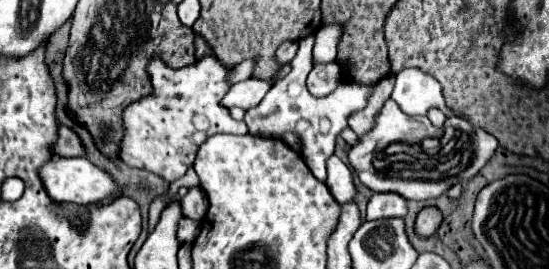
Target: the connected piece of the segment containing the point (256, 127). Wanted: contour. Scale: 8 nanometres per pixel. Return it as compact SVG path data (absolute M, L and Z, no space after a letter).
M309 35L305 39L299 41L299 51L291 61L291 73L277 81L271 91L263 97L263 101L245 111L245 123L249 127L251 135L261 135L261 137L281 137L283 133L295 133L301 141L301 155L303 161L307 163L307 167L313 171L313 175L319 181L327 179L325 173L325 161L333 155L335 149L335 139L339 137L339 133L347 127L347 119L351 113L365 109L371 93L375 91L375 83L371 85L363 85L363 83L355 83L355 81L343 81L331 95L317 99L313 97L307 87L305 87L305 79L313 67L311 63L311 49L313 49L315 37Z

